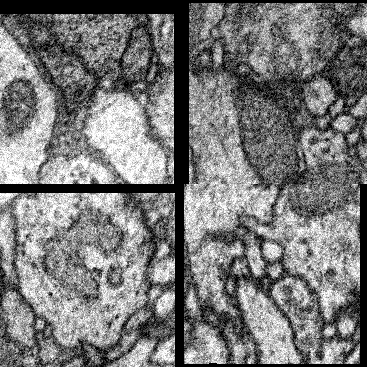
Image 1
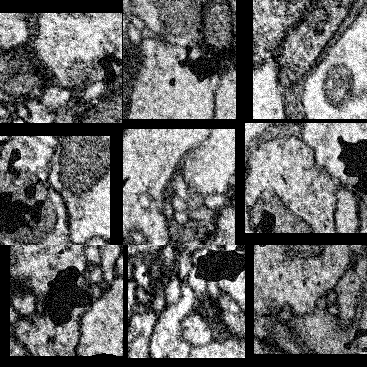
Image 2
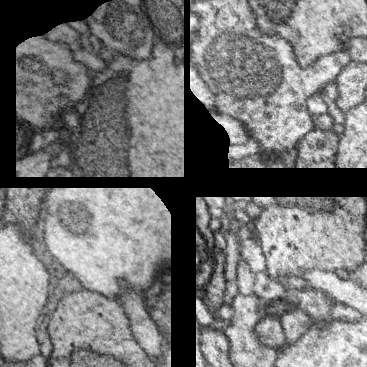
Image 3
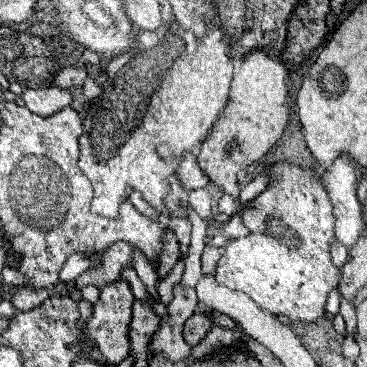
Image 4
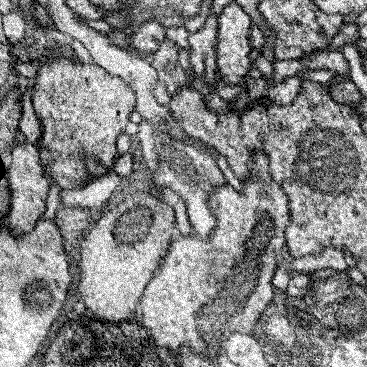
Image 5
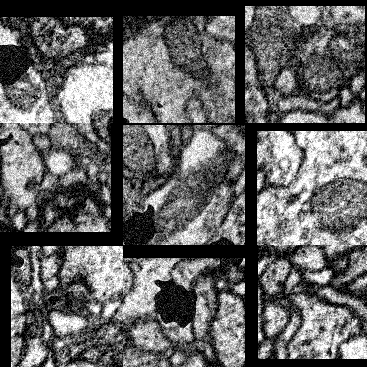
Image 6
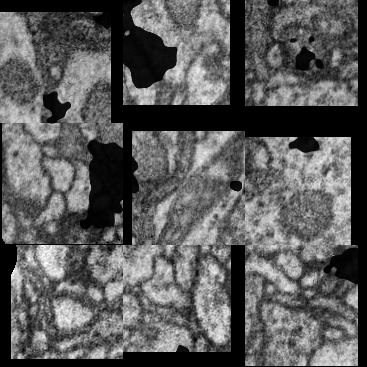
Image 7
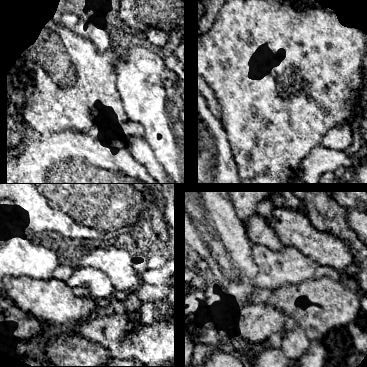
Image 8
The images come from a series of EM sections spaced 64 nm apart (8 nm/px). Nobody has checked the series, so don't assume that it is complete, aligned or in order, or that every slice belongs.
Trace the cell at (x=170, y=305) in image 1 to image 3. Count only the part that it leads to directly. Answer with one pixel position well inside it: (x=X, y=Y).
(x=245, y=280)

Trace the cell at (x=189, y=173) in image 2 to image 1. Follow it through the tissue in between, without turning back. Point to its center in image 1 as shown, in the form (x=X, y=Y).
(x=117, y=126)

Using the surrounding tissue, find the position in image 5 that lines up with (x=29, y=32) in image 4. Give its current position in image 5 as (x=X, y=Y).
(x=335, y=328)

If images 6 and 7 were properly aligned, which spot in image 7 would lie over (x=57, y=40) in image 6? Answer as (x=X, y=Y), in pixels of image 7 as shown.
(x=61, y=34)

